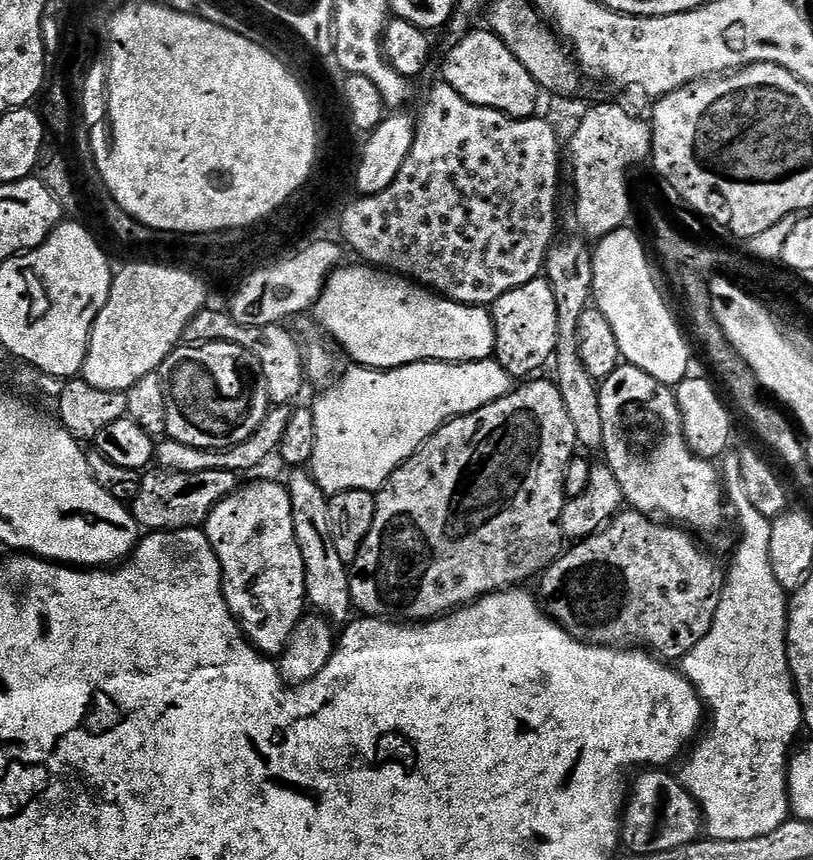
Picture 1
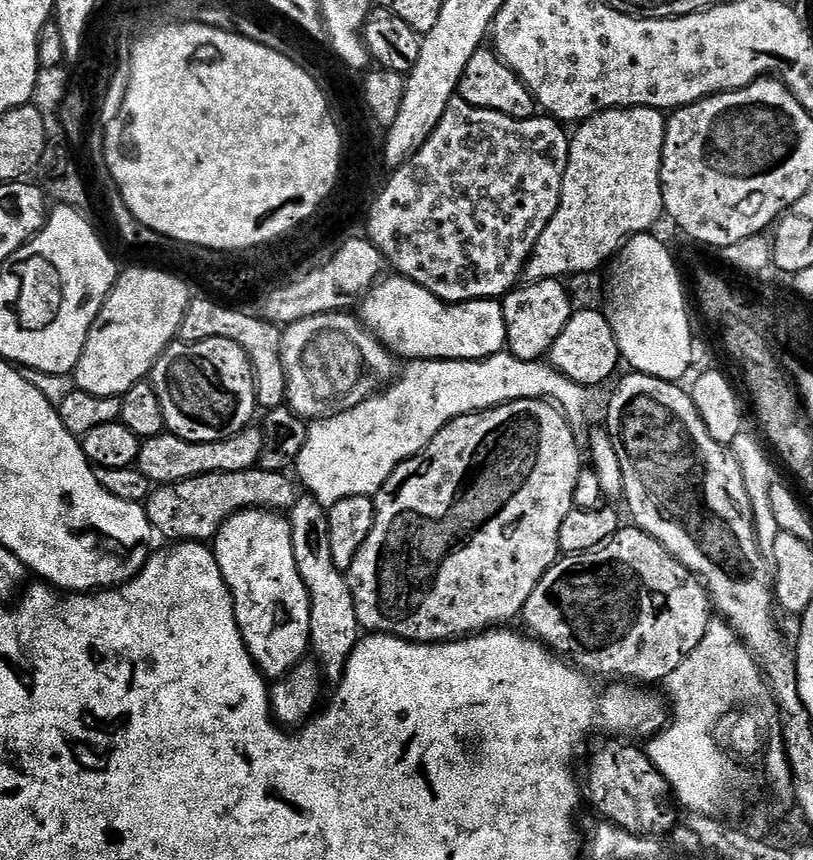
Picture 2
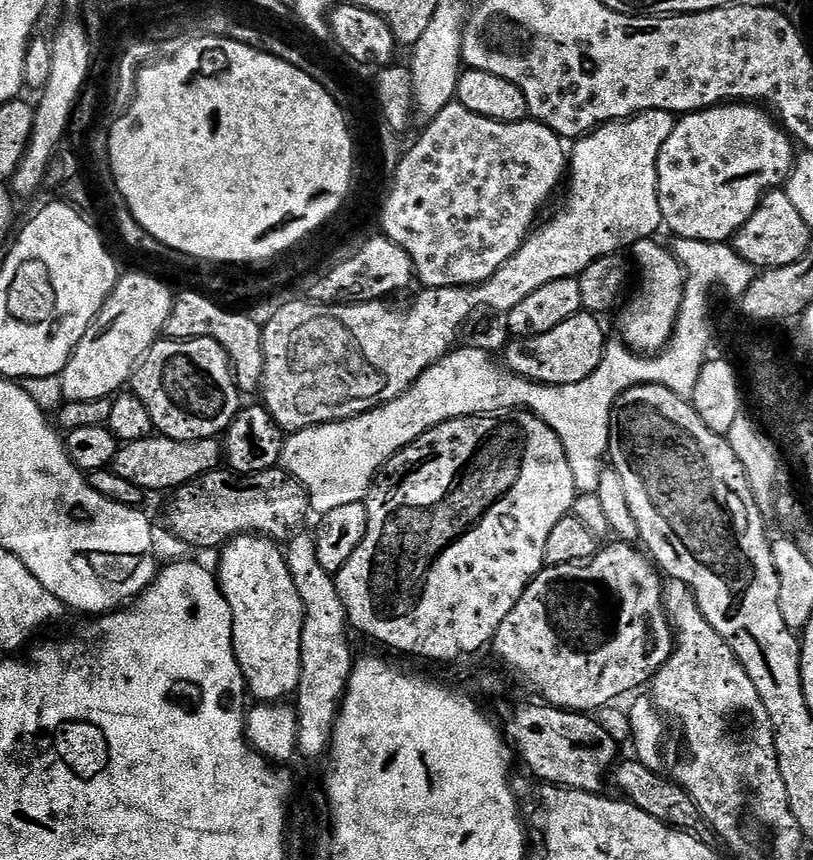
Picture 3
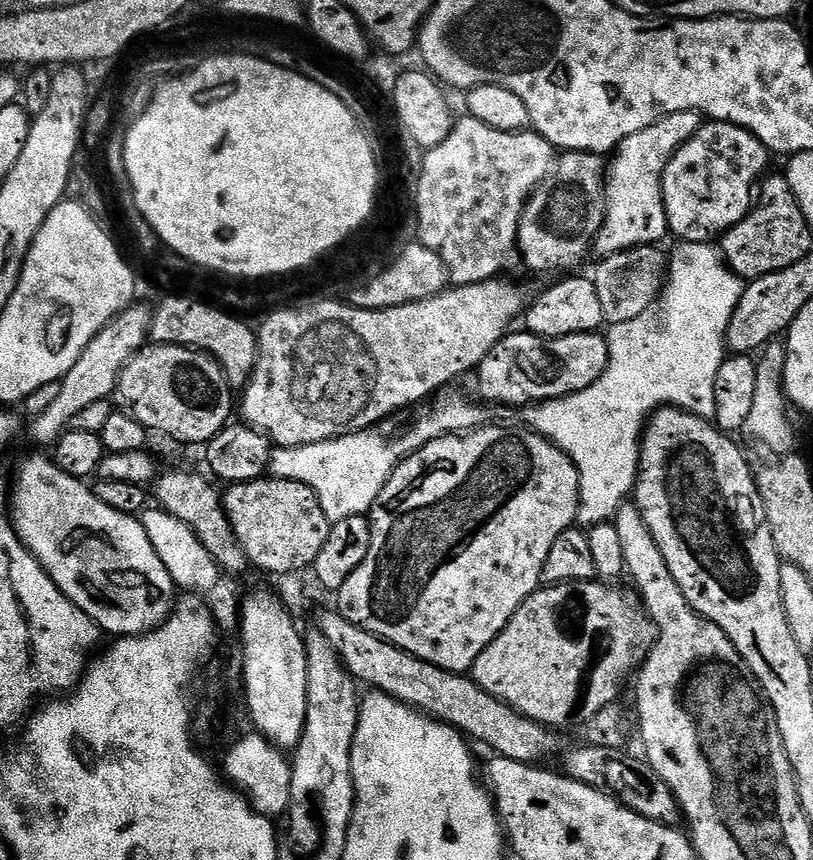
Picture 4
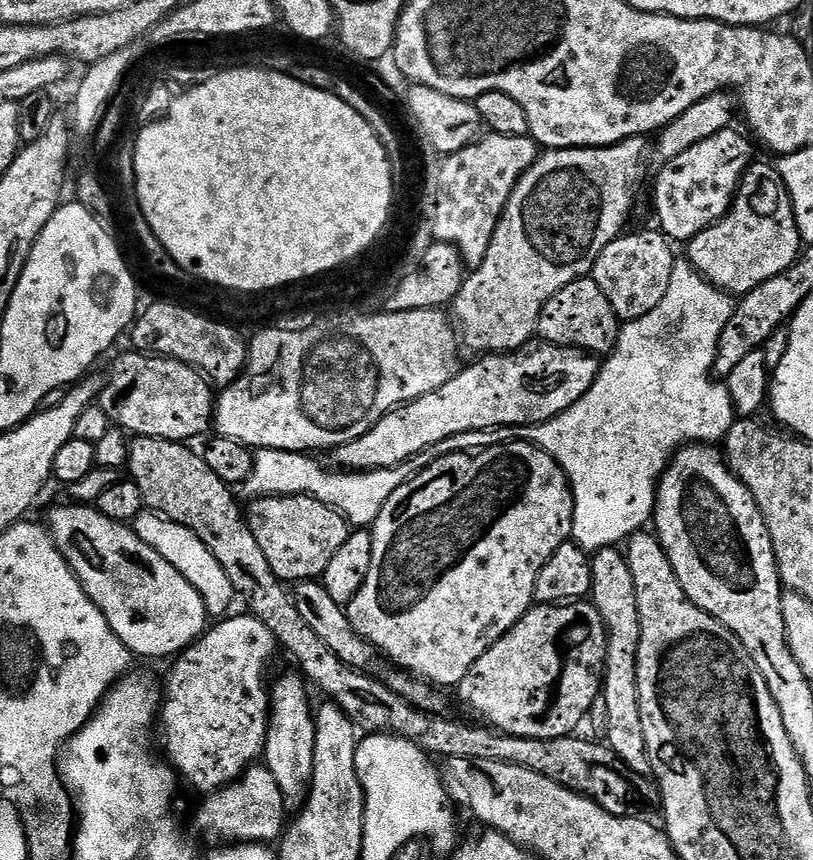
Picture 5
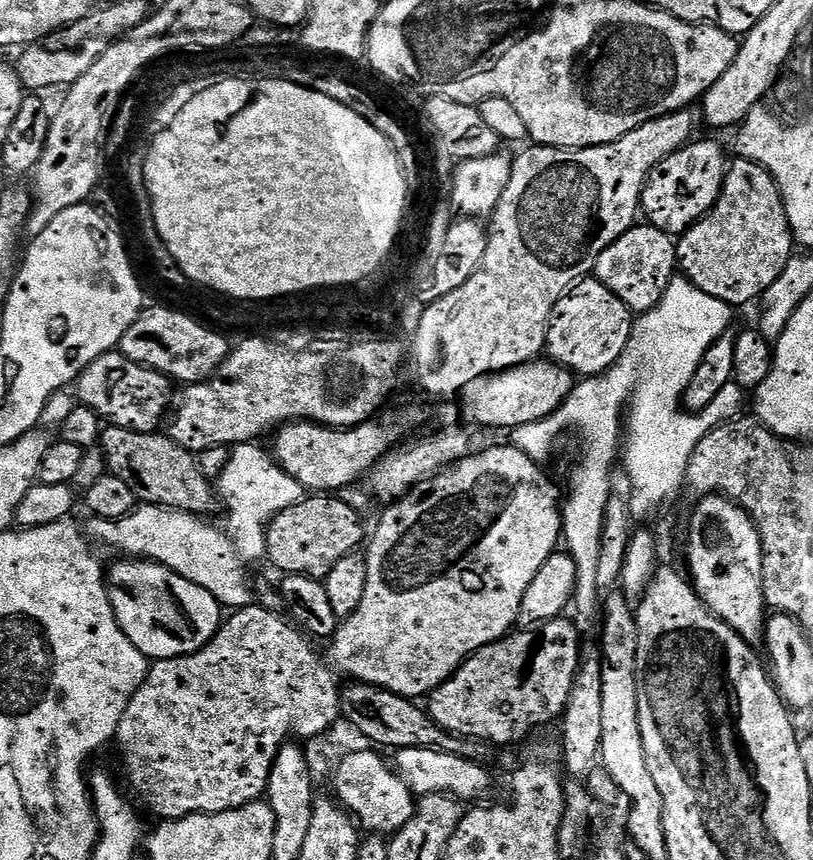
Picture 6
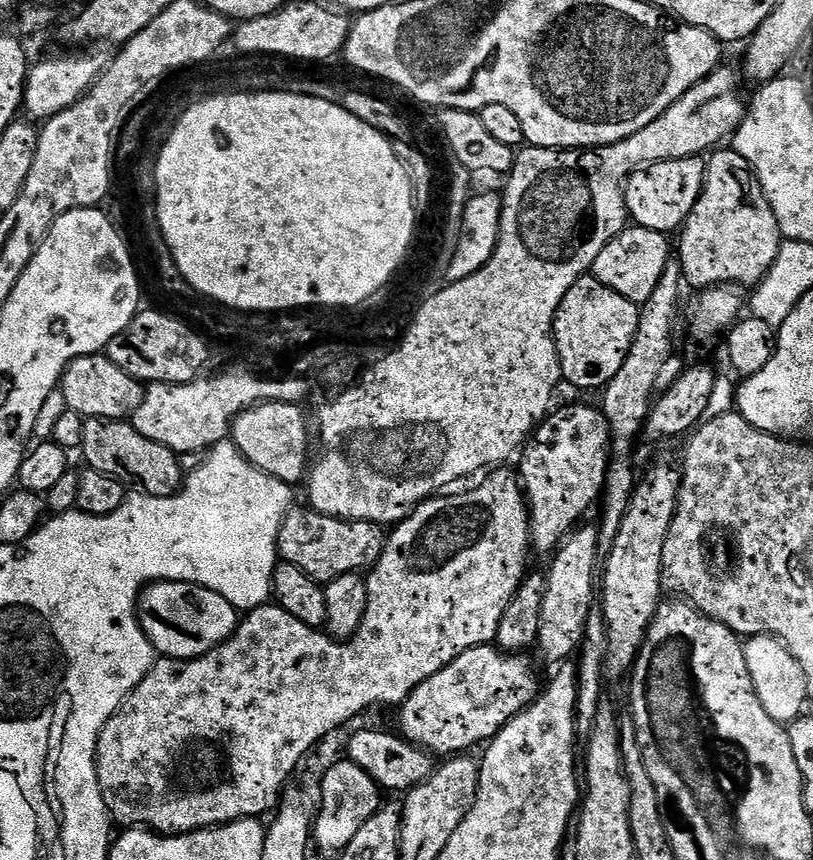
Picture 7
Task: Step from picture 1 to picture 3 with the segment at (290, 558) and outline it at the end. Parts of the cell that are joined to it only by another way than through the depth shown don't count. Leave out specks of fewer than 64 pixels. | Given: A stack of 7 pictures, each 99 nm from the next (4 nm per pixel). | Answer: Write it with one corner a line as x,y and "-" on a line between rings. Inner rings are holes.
254,534
223,545
218,579
232,611
232,641
249,693
260,702
284,702
299,689
302,668
304,607
288,569
285,549
275,540

